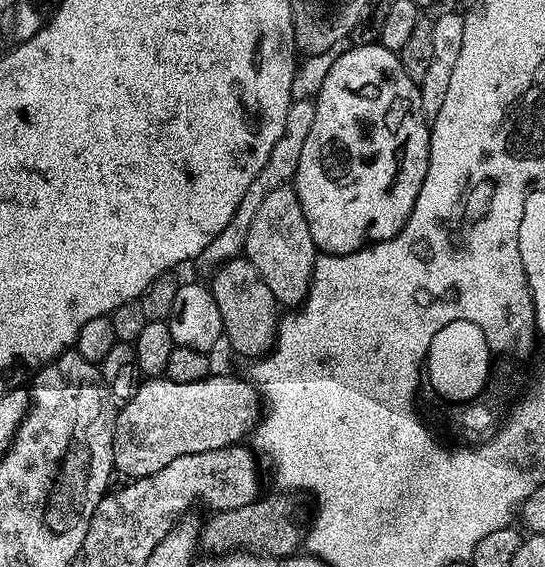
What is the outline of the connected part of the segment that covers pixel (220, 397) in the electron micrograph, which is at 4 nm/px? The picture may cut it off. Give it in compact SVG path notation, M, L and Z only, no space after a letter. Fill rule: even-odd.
M215 373L204 380L196 380L192 384L176 384L176 380L165 376L160 378L146 378L139 381L136 392L127 400L117 407L114 416L114 469L120 475L127 474L127 479L133 480L143 478L144 476L152 476L156 472L160 472L160 468L165 468L166 465L172 464L172 460L177 460L179 456L192 456L200 452L212 452L213 450L223 450L225 446L232 446L243 441L242 437L249 435L257 426L260 417L260 399L258 391L254 389L253 382L238 378L225 378L224 375Z

